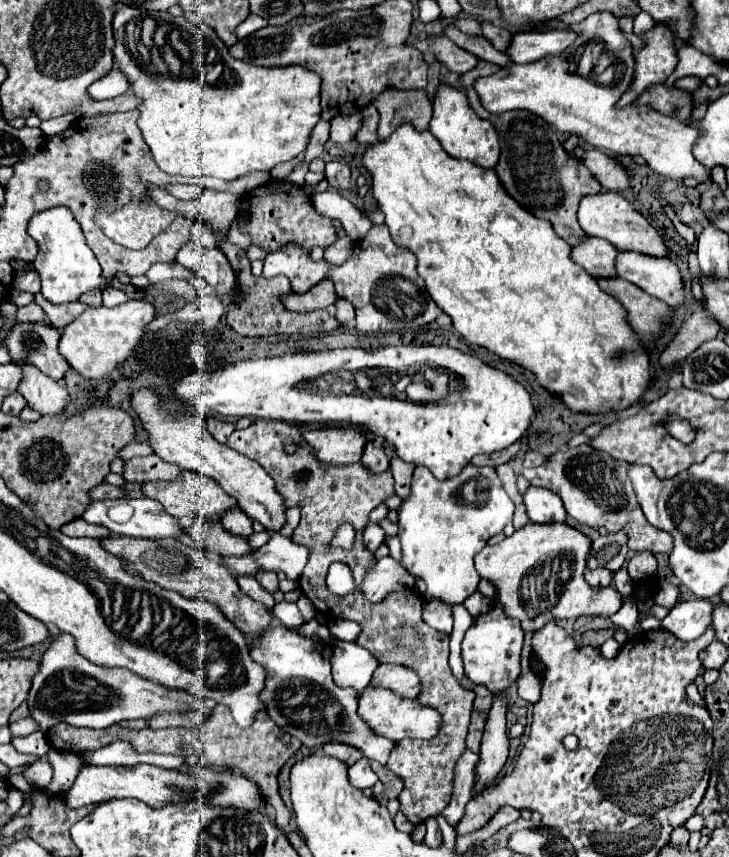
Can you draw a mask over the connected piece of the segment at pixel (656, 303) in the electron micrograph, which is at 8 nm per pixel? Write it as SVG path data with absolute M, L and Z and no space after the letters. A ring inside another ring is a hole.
M602 277L596 281L602 291L606 291L622 303L622 307L626 309L626 321L632 329L636 329L638 335L662 333L662 321L666 321L672 315L670 307L664 301L644 293L640 287L618 277Z

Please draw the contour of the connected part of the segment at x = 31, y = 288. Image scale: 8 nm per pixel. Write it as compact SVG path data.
M30 271L26 275L16 275L14 277L14 287L20 289L20 291L38 293L40 291L40 275L36 271Z

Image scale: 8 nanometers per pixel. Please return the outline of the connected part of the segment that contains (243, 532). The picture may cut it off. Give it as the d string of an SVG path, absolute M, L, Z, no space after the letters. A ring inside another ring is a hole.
M232 509L228 513L224 513L222 517L222 527L230 533L230 535L238 535L238 537L248 537L252 533L252 519L248 519L246 513Z

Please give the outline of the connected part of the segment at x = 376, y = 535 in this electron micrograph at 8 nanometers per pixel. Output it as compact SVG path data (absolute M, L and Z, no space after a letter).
M368 523L368 529L364 531L364 545L366 545L366 549L376 551L384 543L384 537L386 537L386 533L384 533L384 529L380 525Z

